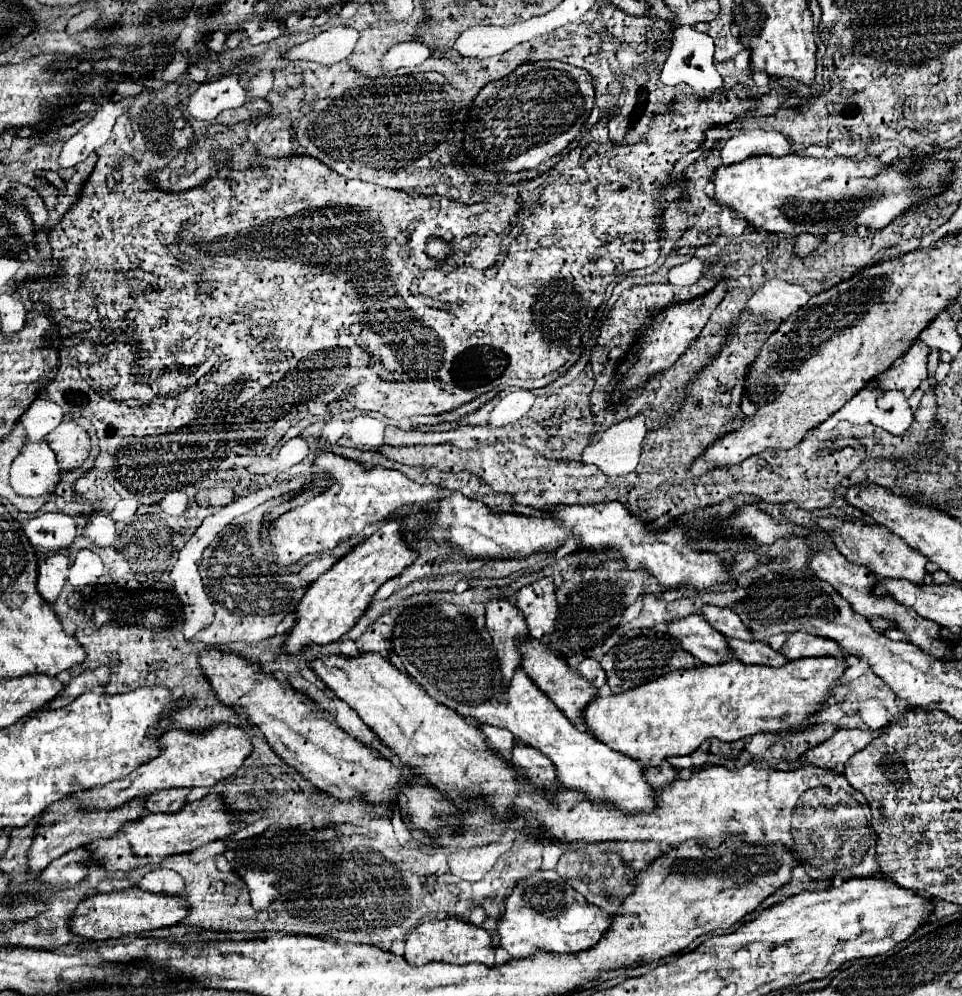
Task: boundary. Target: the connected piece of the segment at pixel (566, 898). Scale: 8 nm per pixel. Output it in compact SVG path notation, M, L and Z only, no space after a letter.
M534 871L522 879L512 895L506 899L504 919L498 921L500 947L512 957L524 959L536 951L546 953L580 953L592 949L598 939L610 929L610 915L600 907L588 903L578 891L574 891L556 871Z

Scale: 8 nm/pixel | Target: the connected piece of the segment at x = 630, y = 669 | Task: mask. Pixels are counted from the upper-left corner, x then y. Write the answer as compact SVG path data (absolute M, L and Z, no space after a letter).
M630 629L622 635L620 643L614 645L600 661L602 669L606 671L606 683L610 685L612 693L624 693L628 689L634 689L638 685L644 685L668 671L676 669L694 669L696 659L688 655L684 649L680 649L678 641L672 637L666 637L664 633L658 633L656 629Z

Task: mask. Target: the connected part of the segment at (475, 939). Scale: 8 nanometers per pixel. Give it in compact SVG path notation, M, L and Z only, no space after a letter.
M446 917L442 921L424 921L414 931L410 931L406 939L404 959L410 965L426 965L432 961L456 963L456 965L476 961L484 965L494 965L494 945L492 945L490 933L484 931L482 927L476 927L456 917Z

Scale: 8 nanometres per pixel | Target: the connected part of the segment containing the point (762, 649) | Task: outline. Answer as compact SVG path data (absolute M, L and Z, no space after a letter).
M728 639L728 647L732 647L732 653L738 661L746 665L770 665L770 667L782 667L786 663L786 657L780 651L770 649L766 643L760 641L740 641L740 639Z

